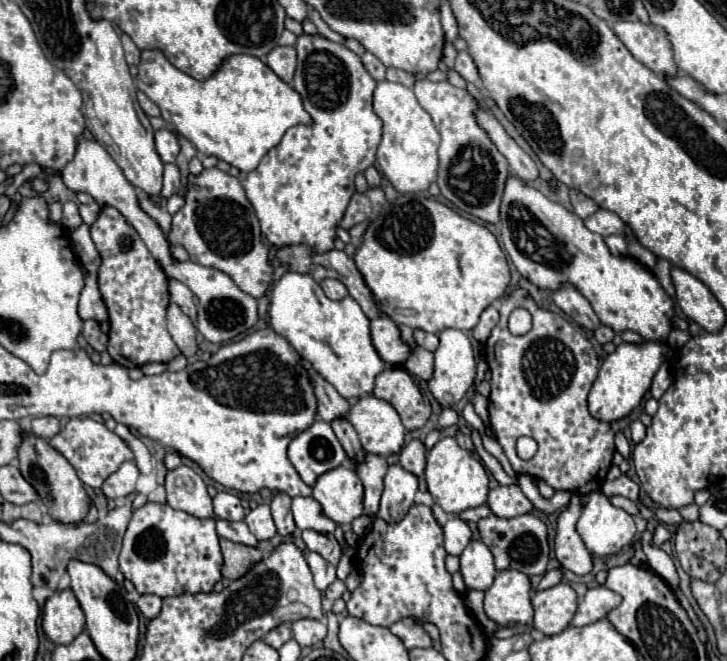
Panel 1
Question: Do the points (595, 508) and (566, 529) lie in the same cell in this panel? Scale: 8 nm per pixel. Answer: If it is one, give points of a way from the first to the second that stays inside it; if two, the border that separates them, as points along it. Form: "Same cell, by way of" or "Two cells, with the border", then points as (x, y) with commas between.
Two cells, with the border (585, 506), (578, 519), (577, 530), (580, 537), (584, 540), (586, 549), (593, 556)

